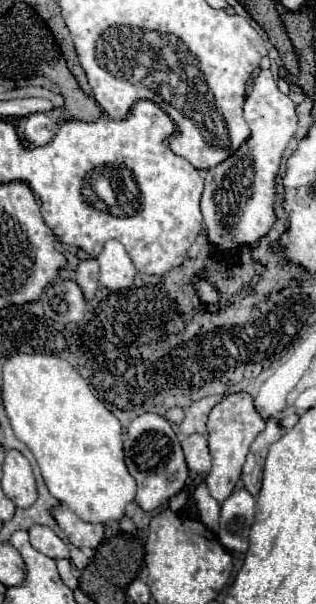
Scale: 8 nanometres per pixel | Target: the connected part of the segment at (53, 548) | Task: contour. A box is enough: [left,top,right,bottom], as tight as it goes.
[29,525,69,559]

